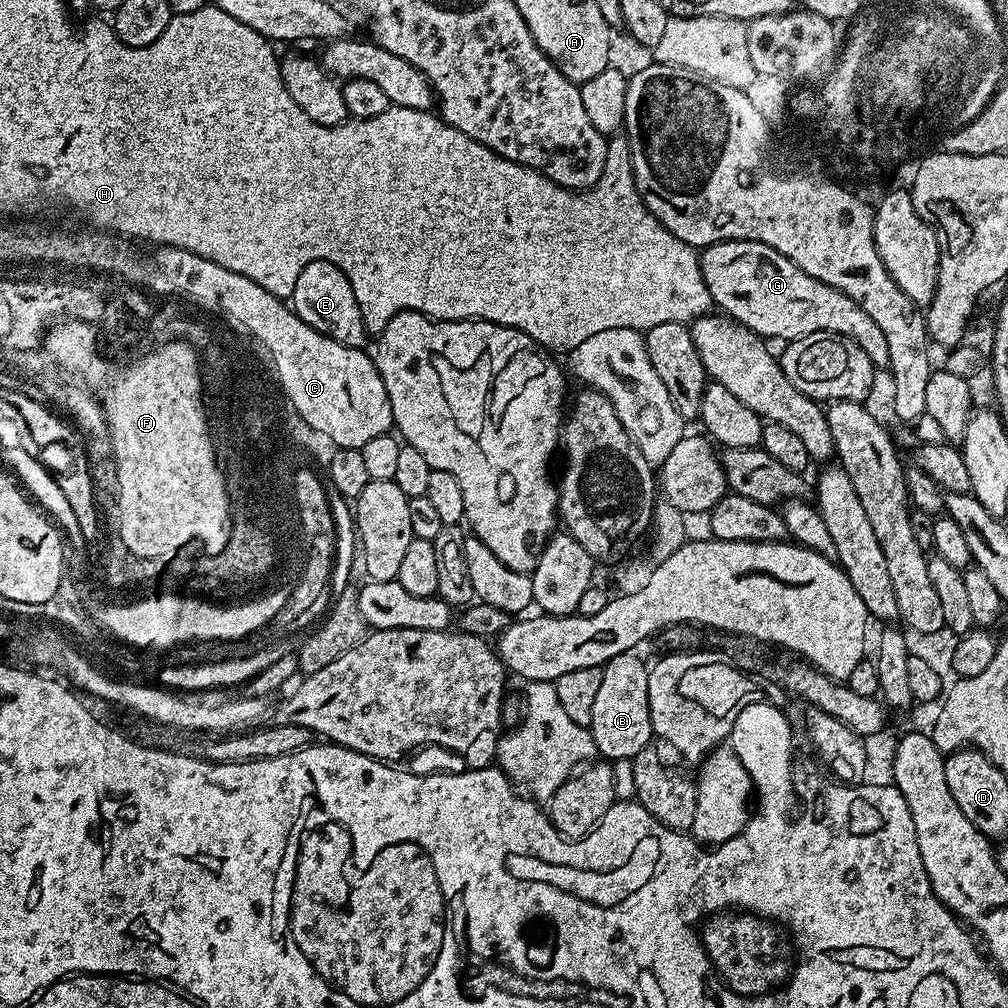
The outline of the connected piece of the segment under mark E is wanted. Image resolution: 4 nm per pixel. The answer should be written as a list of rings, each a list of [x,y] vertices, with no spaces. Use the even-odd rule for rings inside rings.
[[[325,260],[307,263],[294,284],[290,306],[296,316],[302,318],[311,329],[339,342],[340,345],[361,349],[364,346],[363,343],[368,340],[357,296],[350,286],[349,279],[334,263]]]

